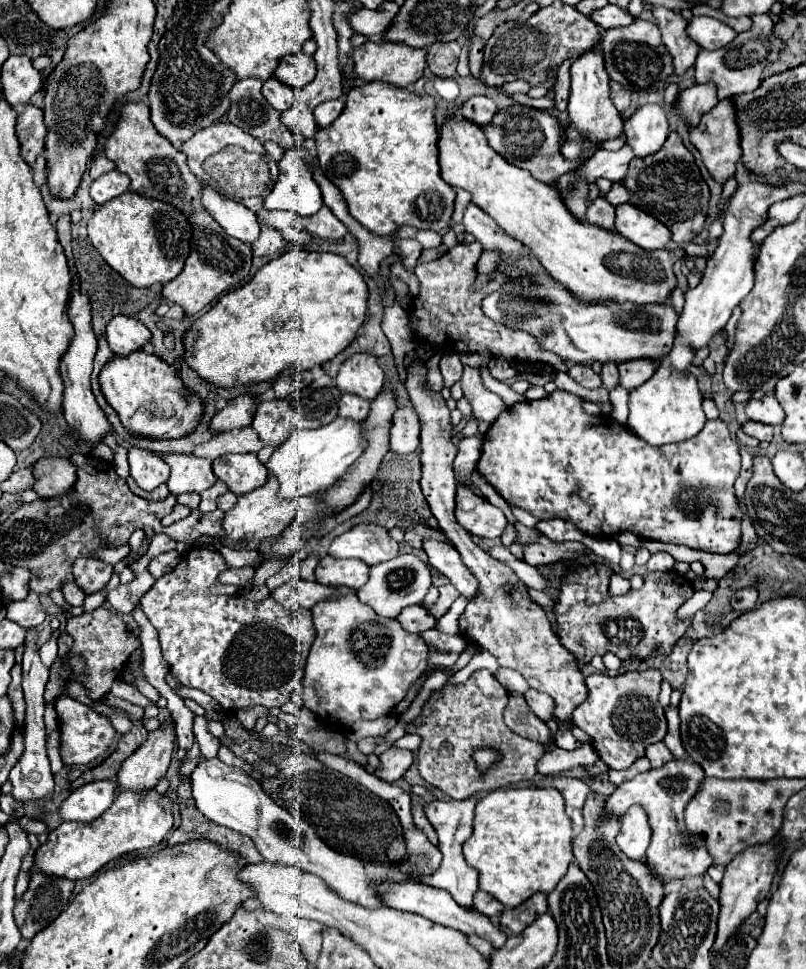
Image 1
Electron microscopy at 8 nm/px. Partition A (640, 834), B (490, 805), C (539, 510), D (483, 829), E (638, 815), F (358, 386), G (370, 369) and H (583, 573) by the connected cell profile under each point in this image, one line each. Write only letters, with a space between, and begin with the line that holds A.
A E
B D
C
F G
H

